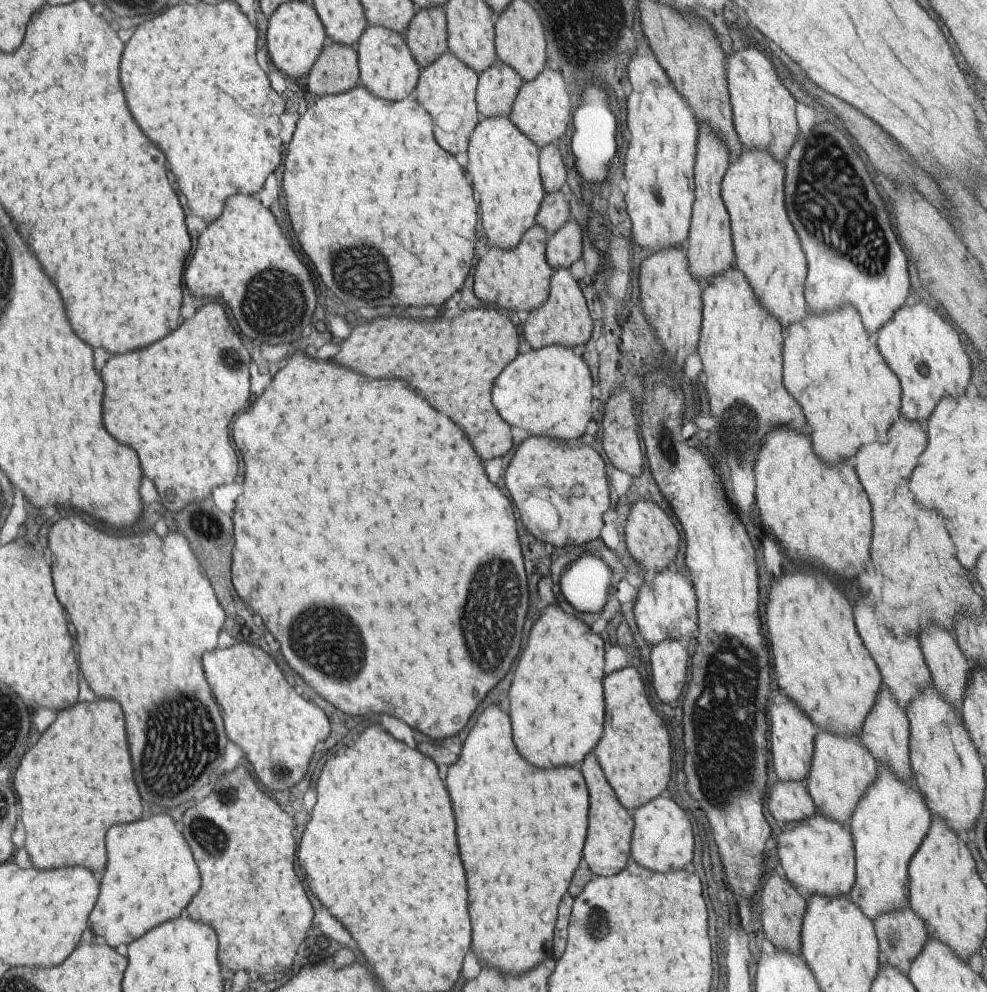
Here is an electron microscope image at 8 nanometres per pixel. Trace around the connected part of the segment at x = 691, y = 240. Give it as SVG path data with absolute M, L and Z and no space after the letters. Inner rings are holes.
M698 123L697 153L695 159L695 199L689 226L689 237L687 238L684 250L690 274L703 287L708 284L708 280L733 268L735 254L731 239L730 217L721 197L721 182L729 167L729 152L725 144L709 127L701 123Z

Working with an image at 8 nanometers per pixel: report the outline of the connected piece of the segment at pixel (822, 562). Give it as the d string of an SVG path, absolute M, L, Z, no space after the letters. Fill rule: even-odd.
M774 427L774 431L770 431L766 436L764 442L761 442L762 448L760 454L757 455L756 464L752 466L753 475L756 482L756 506L760 508L760 520L762 520L762 512L764 512L764 526L778 538L778 542L786 548L788 556L794 560L794 562L806 562L810 564L812 568L820 568L824 570L826 574L834 572L838 576L844 576L848 580L856 579L858 574L862 575L866 569L866 564L871 562L870 556L870 544L872 544L872 508L870 508L870 502L862 490L862 484L858 482L856 478L856 472L852 468L852 464L838 464L834 468L828 468L817 456L814 454L811 439L809 434L793 431L789 427Z

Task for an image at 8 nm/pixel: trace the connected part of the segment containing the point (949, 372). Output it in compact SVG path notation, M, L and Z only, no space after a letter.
M906 303L877 332L882 358L901 384L901 410L912 422L929 420L944 397L962 396L971 384L970 360L962 338L951 324L927 304Z

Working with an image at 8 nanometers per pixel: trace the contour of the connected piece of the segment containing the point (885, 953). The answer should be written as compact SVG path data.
M908 906L899 911L877 916L873 920L873 925L879 940L879 966L892 966L907 975L910 965L929 941L923 920Z

